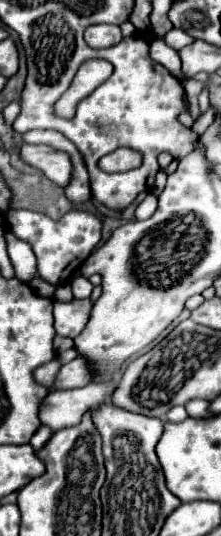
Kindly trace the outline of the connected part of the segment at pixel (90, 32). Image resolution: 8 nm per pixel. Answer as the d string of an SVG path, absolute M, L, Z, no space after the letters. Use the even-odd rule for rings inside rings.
M94 24L86 28L84 40L92 48L108 48L122 40L122 32L114 24Z

